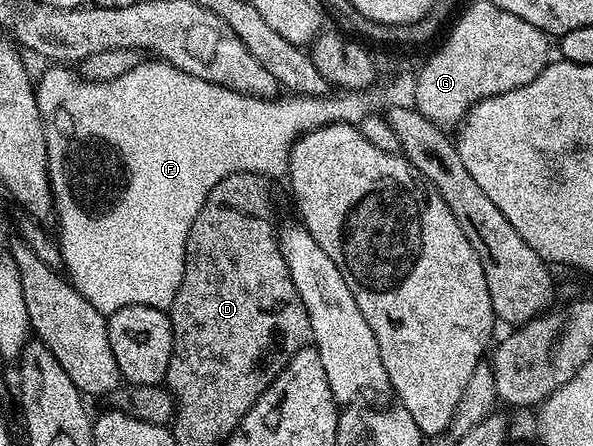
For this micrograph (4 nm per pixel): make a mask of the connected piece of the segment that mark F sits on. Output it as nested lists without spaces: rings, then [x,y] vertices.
[[[144,61],[136,68],[129,69],[125,77],[117,77],[104,83],[89,83],[79,78],[74,70],[63,65],[48,66],[43,76],[38,76],[35,100],[43,115],[43,128],[47,134],[47,168],[51,178],[51,196],[55,198],[54,214],[59,215],[59,235],[57,242],[63,252],[66,274],[70,282],[101,314],[109,316],[117,309],[125,309],[125,305],[149,305],[160,309],[170,308],[171,302],[177,297],[177,289],[185,273],[185,253],[189,229],[201,213],[201,205],[209,197],[209,193],[225,177],[236,175],[239,171],[253,171],[272,180],[284,178],[291,164],[291,150],[301,135],[308,135],[325,125],[334,123],[353,123],[358,125],[367,115],[374,114],[388,107],[414,107],[415,105],[415,75],[392,74],[388,83],[380,82],[372,85],[366,91],[343,91],[325,95],[293,95],[287,99],[256,99],[254,95],[241,95],[209,81],[201,81],[201,77],[193,77],[181,69],[162,61]]]

